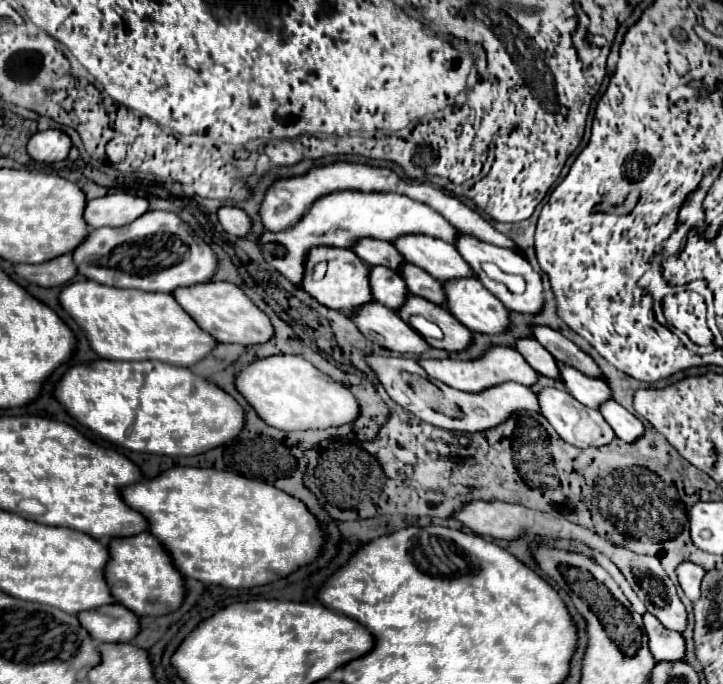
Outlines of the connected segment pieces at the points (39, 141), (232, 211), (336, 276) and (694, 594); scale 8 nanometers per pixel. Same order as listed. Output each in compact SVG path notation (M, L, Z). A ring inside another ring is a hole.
M55 128L39 130L27 142L27 154L35 162L59 162L65 160L71 150L71 138Z
M225 206L219 210L219 222L225 232L237 236L237 238L247 238L251 232L251 218L237 206Z
M313 248L309 252L309 258L305 262L305 280L303 280L303 290L309 292L319 304L331 310L339 312L353 312L355 308L367 304L373 300L371 294L371 284L369 284L369 266L365 264L365 274L363 274L363 260L355 252L347 252L341 248ZM325 262L327 264L327 280L313 280L313 268L315 264Z
M685 562L677 568L677 574L679 574L679 584L681 584L685 596L691 602L697 602L701 596L701 580L705 576L705 570L693 562Z

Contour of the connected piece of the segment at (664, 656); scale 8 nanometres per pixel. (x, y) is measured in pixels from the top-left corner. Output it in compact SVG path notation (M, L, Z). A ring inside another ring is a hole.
M645 614L643 622L649 636L649 650L657 662L685 660L685 638L679 632L663 628L663 624L659 624L651 614Z

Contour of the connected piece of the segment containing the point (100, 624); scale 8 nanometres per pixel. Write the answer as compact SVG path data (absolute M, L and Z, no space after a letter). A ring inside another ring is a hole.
M121 604L81 612L79 622L97 642L131 642L139 634L139 618Z

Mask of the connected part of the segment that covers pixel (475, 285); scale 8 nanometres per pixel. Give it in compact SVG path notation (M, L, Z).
M477 278L451 280L451 284L443 286L447 288L449 312L471 332L497 336L509 330L511 318L507 308L503 308L503 304L499 304L499 300L491 296Z

